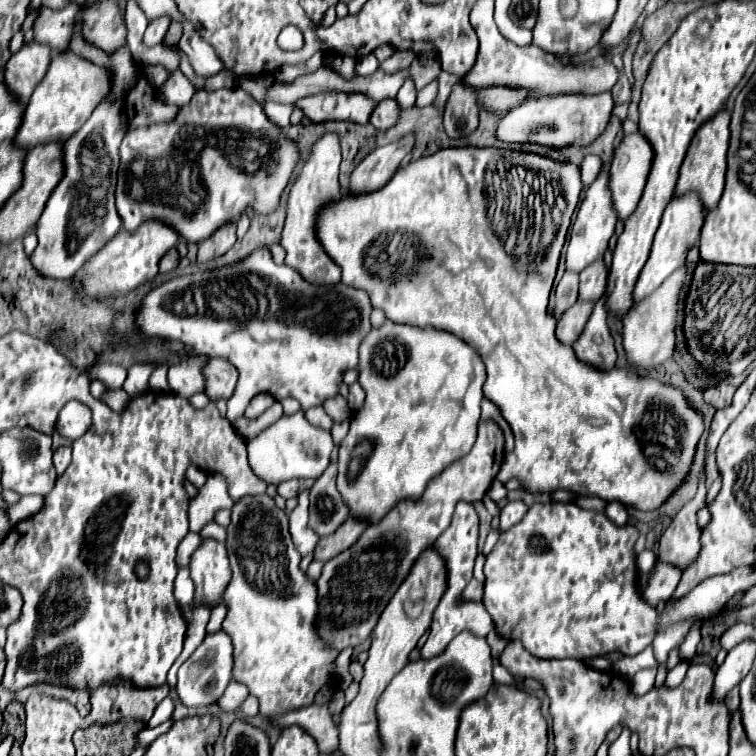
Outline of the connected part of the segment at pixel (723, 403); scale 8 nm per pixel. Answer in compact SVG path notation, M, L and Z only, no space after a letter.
M716 383L708 389L704 389L704 401L716 409L722 409L722 407L728 407L732 397L734 397L734 391L736 387L730 385L730 383Z

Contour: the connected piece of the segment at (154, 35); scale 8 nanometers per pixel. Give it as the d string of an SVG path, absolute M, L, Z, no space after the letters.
M170 17L152 19L152 21L148 23L148 29L146 29L144 37L142 37L144 47L154 47L156 43L160 43L162 37L164 37L164 33L166 33L166 29L168 29L168 23L170 23Z

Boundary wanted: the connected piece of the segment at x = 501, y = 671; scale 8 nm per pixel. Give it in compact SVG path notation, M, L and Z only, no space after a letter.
M494 663L494 683L504 683L504 685L514 685L514 677L500 665Z

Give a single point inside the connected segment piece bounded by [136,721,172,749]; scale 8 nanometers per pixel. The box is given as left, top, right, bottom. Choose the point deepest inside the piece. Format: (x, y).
(146, 736)

